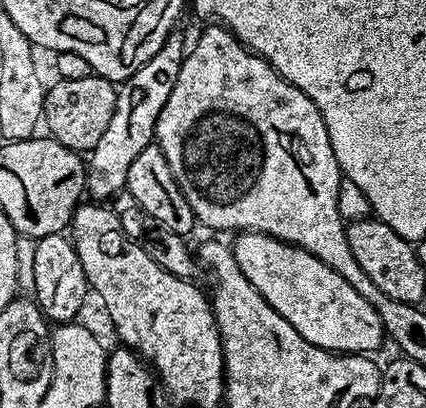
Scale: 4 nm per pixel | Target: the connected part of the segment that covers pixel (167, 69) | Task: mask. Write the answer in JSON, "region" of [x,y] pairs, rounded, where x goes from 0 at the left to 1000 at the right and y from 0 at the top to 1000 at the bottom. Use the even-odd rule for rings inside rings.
{"region":[[[406,74],[380,123],[371,123],[352,152],[315,172],[315,181],[275,213],[268,282],[230,358],[221,358],[202,382],[202,471],[218,493],[254,495],[293,468],[308,400],[366,341],[371,279],[380,279],[380,260],[390,260],[390,240],[399,240],[399,221],[408,221],[408,201],[418,201],[418,172],[427,172],[434,135],[437,105],[420,88],[420,76]]]}

